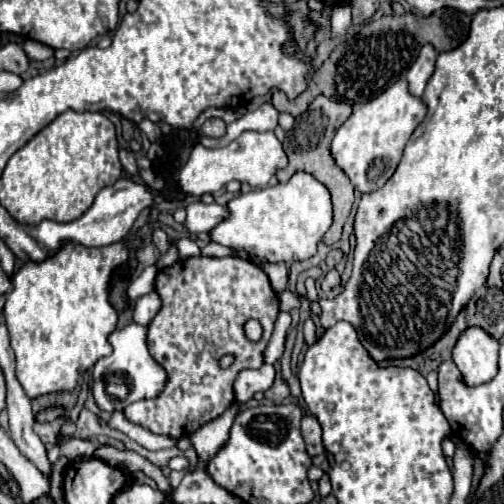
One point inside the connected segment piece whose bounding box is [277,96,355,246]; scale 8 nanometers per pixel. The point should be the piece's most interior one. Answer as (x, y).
(307, 147)

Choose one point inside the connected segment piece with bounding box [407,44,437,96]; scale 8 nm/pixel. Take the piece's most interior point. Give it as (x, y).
(418, 76)

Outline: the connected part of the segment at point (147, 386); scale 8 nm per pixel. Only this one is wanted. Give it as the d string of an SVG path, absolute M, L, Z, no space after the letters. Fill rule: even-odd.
M129 324L125 328L117 328L109 336L109 342L113 346L113 354L107 358L101 358L93 370L93 396L97 406L101 410L113 412L113 410L123 410L131 402L137 402L143 398L155 398L163 390L167 378L165 378L165 370L147 352L147 328L141 324ZM111 384L125 386L127 394L123 398L109 394L107 388Z

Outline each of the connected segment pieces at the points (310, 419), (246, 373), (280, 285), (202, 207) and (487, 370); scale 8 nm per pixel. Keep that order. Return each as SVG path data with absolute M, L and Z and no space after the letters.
M305 414L303 420L301 420L301 432L303 432L303 438L305 438L305 444L307 444L307 452L309 456L317 456L317 454L323 454L323 444L321 444L321 426L317 422L315 416L311 414Z
M263 364L257 370L241 370L235 380L235 400L247 402L253 398L255 392L265 392L273 386L275 368L271 364Z
M259 262L259 266L265 270L265 274L271 280L271 286L277 294L281 294L287 288L287 264L271 264L271 262Z
M191 202L187 206L187 230L191 234L199 232L211 232L221 220L229 218L229 210L217 202L213 204L203 204L203 202Z
M465 328L453 348L453 362L463 374L465 384L477 386L497 374L499 342L483 328Z

